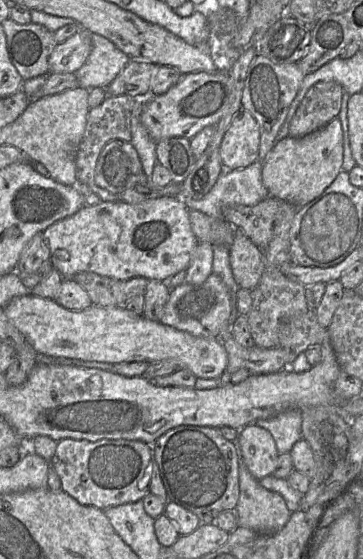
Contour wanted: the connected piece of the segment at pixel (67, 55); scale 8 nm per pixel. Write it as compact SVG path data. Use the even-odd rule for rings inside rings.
M86 29L58 43L51 53L48 65L50 73L75 73L87 60L92 48L91 34Z

